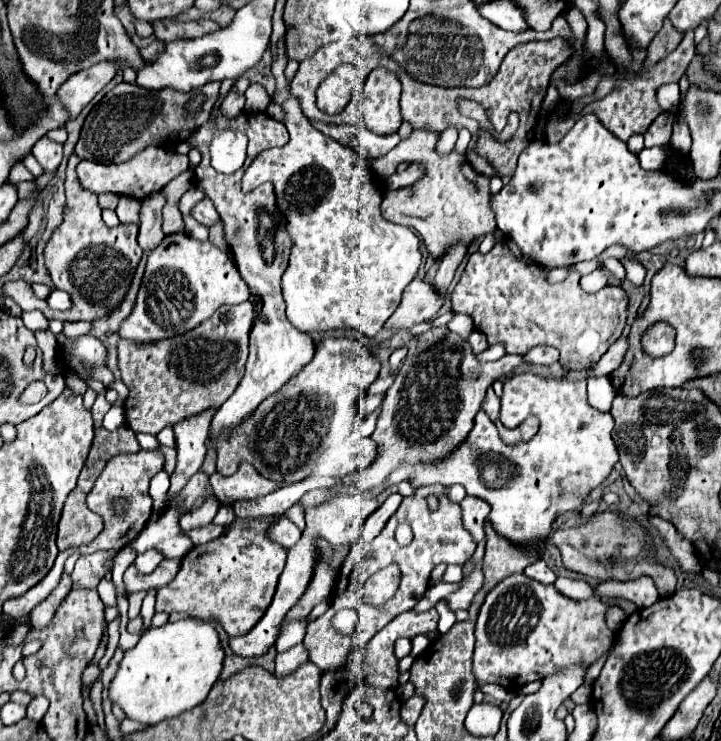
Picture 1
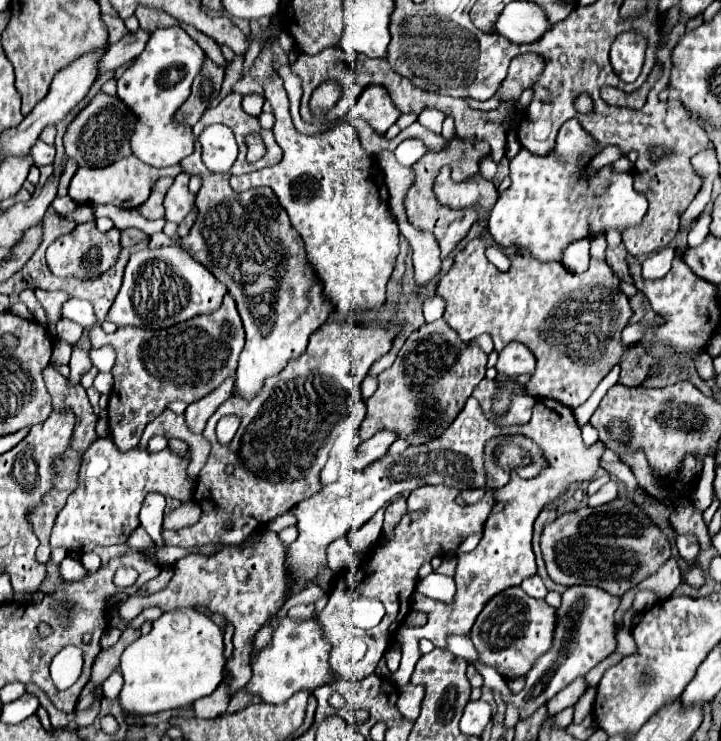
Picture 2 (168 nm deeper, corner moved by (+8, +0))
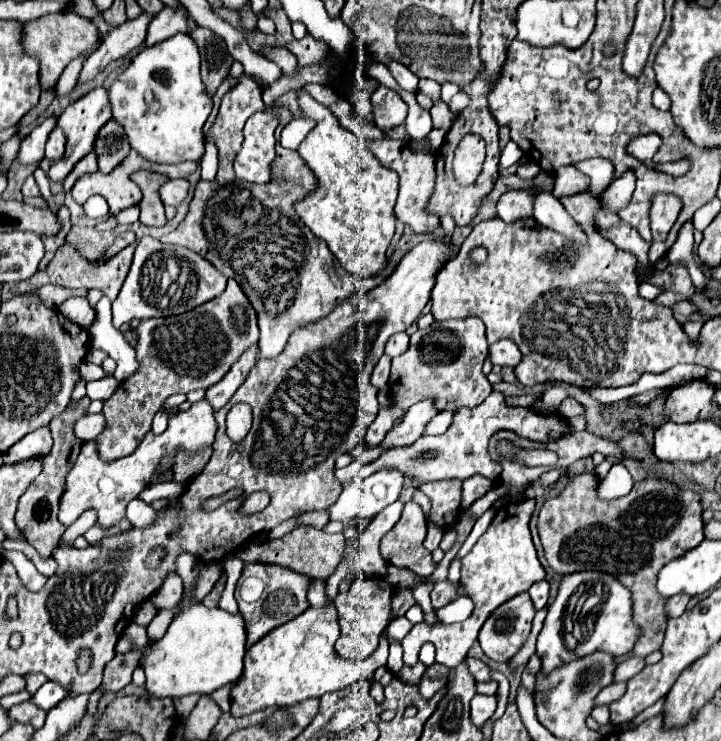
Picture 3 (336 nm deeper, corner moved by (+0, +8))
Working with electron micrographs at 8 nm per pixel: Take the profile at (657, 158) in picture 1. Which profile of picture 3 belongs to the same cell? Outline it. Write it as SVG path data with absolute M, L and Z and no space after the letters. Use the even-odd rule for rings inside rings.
M598 158L574 162L572 166L592 178L592 194L594 196L600 196L600 190L612 180L612 174L614 174L614 166L608 160L598 160Z

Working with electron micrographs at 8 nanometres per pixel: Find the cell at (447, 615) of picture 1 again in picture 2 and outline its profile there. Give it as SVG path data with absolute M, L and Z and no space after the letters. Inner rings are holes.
M570 586L562 594L562 606L558 606L558 624L556 624L556 636L554 636L554 648L542 656L534 668L526 676L526 686L522 692L514 694L506 680L498 676L492 668L486 668L478 662L476 650L472 646L472 640L460 640L460 636L448 636L446 644L448 650L456 656L462 656L464 660L472 662L476 670L484 676L484 686L490 690L500 692L502 700L506 704L512 704L520 712L520 720L528 720L540 706L544 706L552 696L556 696L560 690L564 690L570 682L584 676L590 668L594 668L600 660L610 656L616 648L616 624L614 624L614 612L620 606L620 598L604 592L596 586Z

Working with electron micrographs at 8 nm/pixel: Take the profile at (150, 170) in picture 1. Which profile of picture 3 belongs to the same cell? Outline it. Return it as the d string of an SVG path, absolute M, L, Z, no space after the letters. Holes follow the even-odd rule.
M130 150L130 156L110 174L102 174L102 172L94 172L94 174L84 174L72 188L72 196L74 200L82 206L90 196L98 194L102 196L106 202L108 202L108 208L110 208L110 214L118 214L120 210L124 208L130 208L130 206L136 206L140 200L142 200L142 192L140 188L130 180L130 174L136 172L136 170L150 170L150 172L164 172L168 178L184 178L188 176L192 170L196 170L196 162L180 162L180 164L156 164L156 162L150 162L150 160L144 160L136 150Z

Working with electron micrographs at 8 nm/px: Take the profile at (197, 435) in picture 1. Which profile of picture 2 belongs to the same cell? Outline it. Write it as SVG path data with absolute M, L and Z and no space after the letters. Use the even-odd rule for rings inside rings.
M230 376L230 380L226 380L226 384L220 384L214 392L210 392L210 396L204 396L202 400L190 404L184 412L184 420L190 432L194 434L202 434L206 420L214 414L214 410L232 396L234 392L234 378Z

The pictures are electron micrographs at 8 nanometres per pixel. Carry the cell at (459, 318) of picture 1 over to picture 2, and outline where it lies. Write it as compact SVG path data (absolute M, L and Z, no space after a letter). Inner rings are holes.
M435 295L423 303L422 311L426 323L434 322L442 318L445 310L445 302L442 298Z

